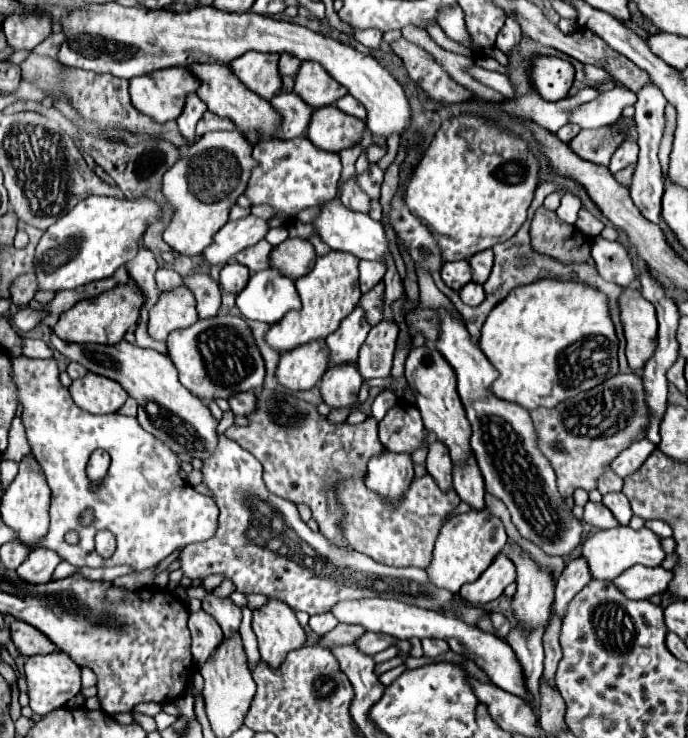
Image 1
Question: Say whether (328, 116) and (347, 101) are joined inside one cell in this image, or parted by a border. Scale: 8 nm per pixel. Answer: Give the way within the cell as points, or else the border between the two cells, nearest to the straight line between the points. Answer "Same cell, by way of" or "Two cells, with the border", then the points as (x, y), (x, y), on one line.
Two cells, with the border (334, 105), (343, 113), (366, 122)

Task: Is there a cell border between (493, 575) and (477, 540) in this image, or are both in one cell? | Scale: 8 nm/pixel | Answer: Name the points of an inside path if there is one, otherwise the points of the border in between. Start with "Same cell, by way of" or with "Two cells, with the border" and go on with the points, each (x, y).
Two cells, with the border (458, 593), (463, 585), (476, 581), (483, 574), (483, 571), (491, 565), (493, 559), (502, 552)

